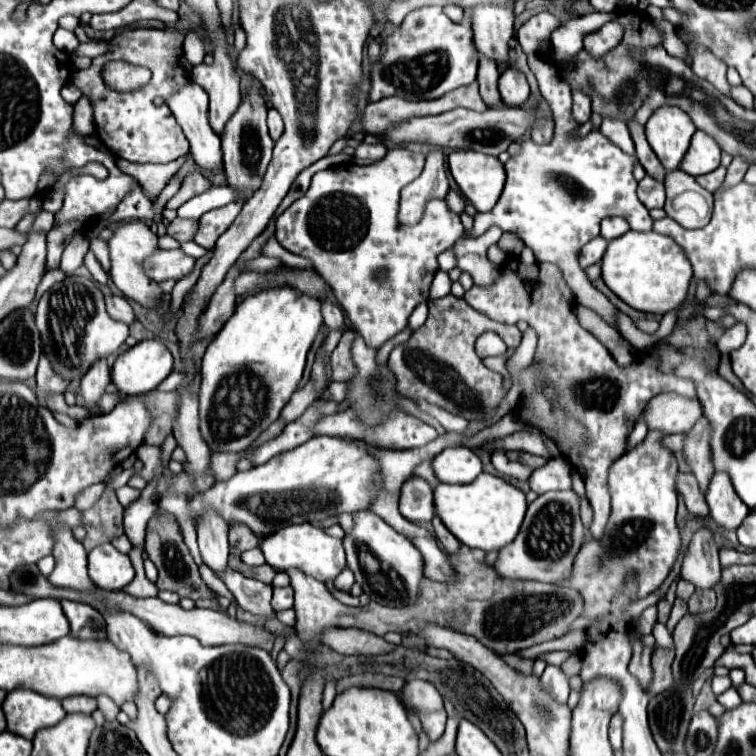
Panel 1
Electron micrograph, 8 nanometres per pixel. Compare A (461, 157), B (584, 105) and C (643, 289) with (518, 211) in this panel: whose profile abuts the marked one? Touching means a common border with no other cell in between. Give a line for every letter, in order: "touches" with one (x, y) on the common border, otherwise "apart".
A: touches (500, 194)
B: touches (571, 109)
C: touches (640, 231)

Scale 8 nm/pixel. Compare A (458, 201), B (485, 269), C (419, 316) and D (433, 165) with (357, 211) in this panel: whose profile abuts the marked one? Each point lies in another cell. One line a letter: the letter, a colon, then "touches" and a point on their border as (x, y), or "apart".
A: touches (451, 209)
B: touches (455, 241)
C: touches (413, 309)
D: touches (425, 205)

